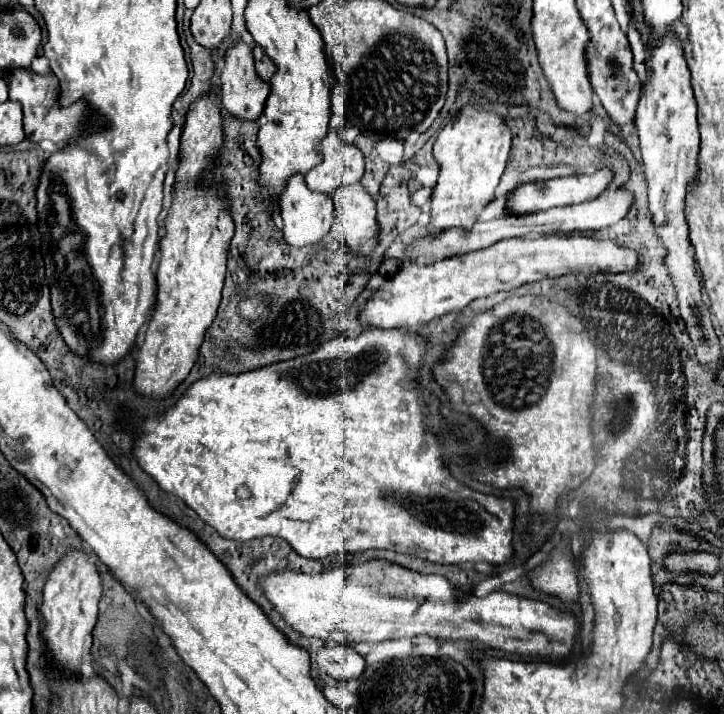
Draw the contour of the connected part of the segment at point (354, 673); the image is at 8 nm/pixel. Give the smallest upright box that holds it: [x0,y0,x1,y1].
[317,646,365,682]

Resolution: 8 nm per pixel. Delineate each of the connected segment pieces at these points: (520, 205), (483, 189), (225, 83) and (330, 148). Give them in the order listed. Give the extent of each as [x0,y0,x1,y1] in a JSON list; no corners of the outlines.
[[505,168,613,216],[431,104,511,234],[219,40,269,120],[305,132,363,194]]

